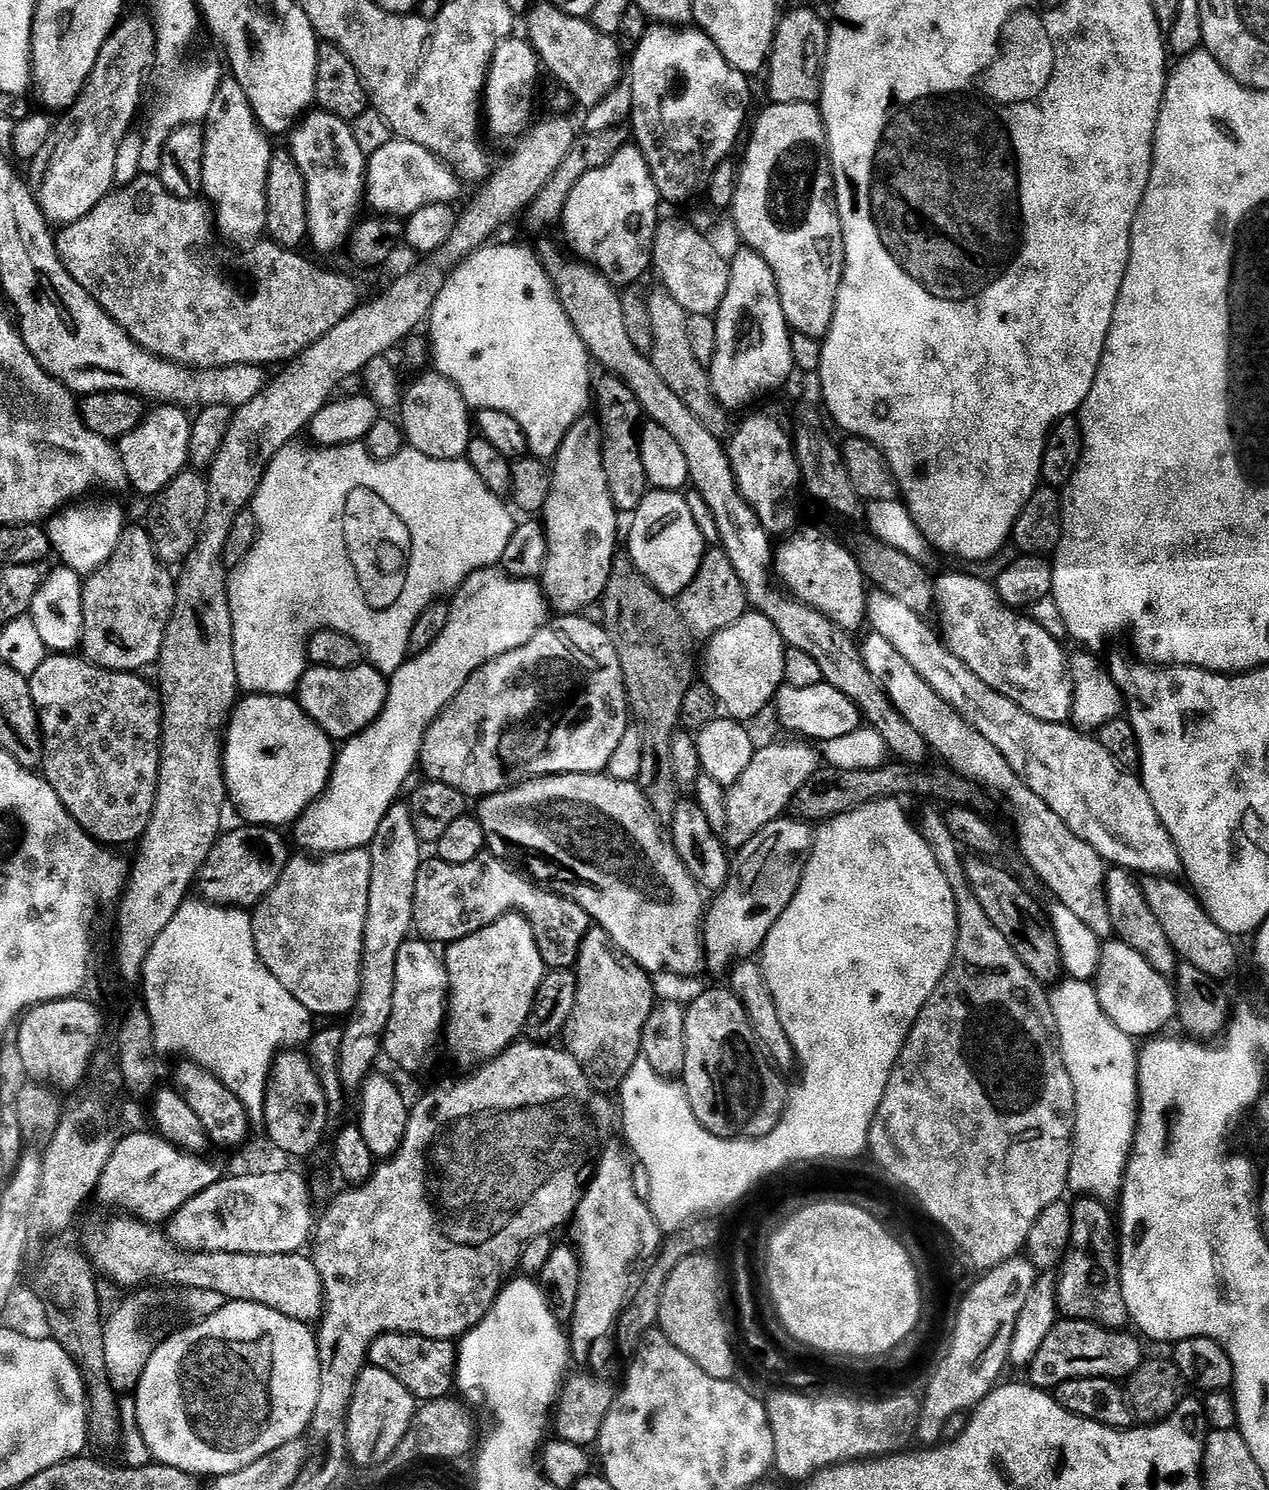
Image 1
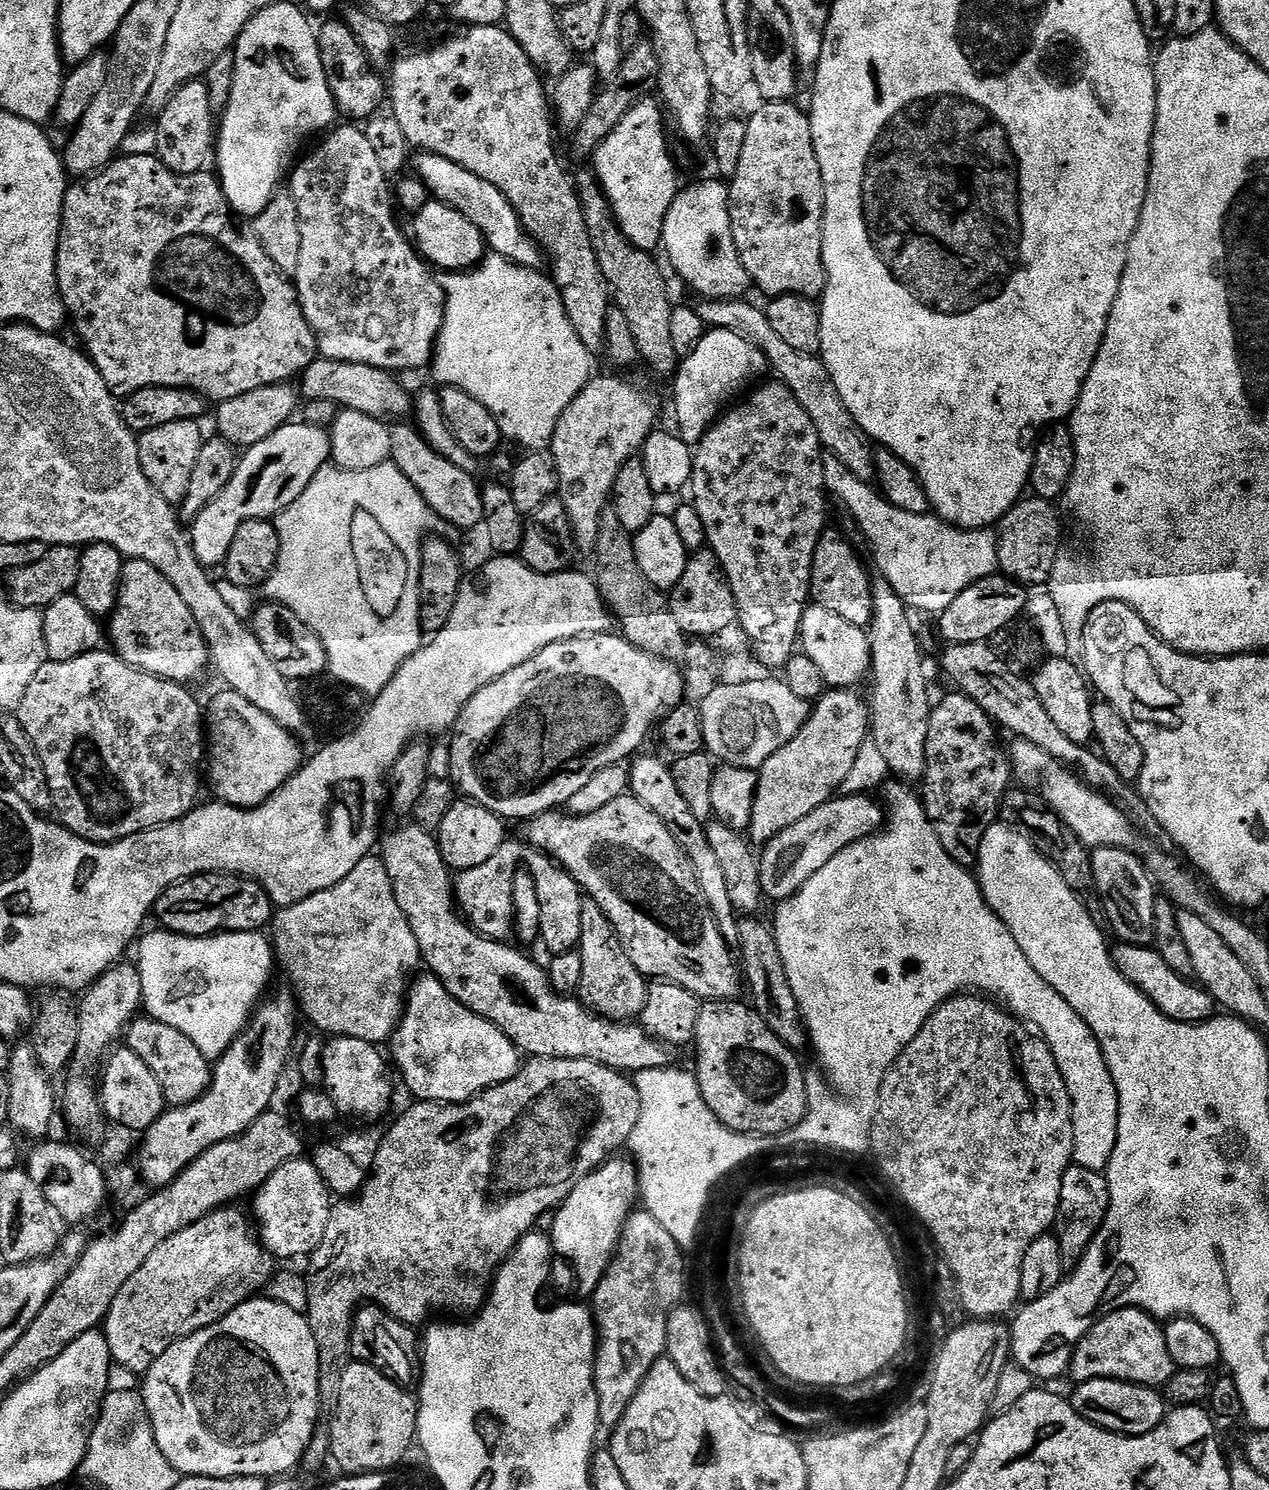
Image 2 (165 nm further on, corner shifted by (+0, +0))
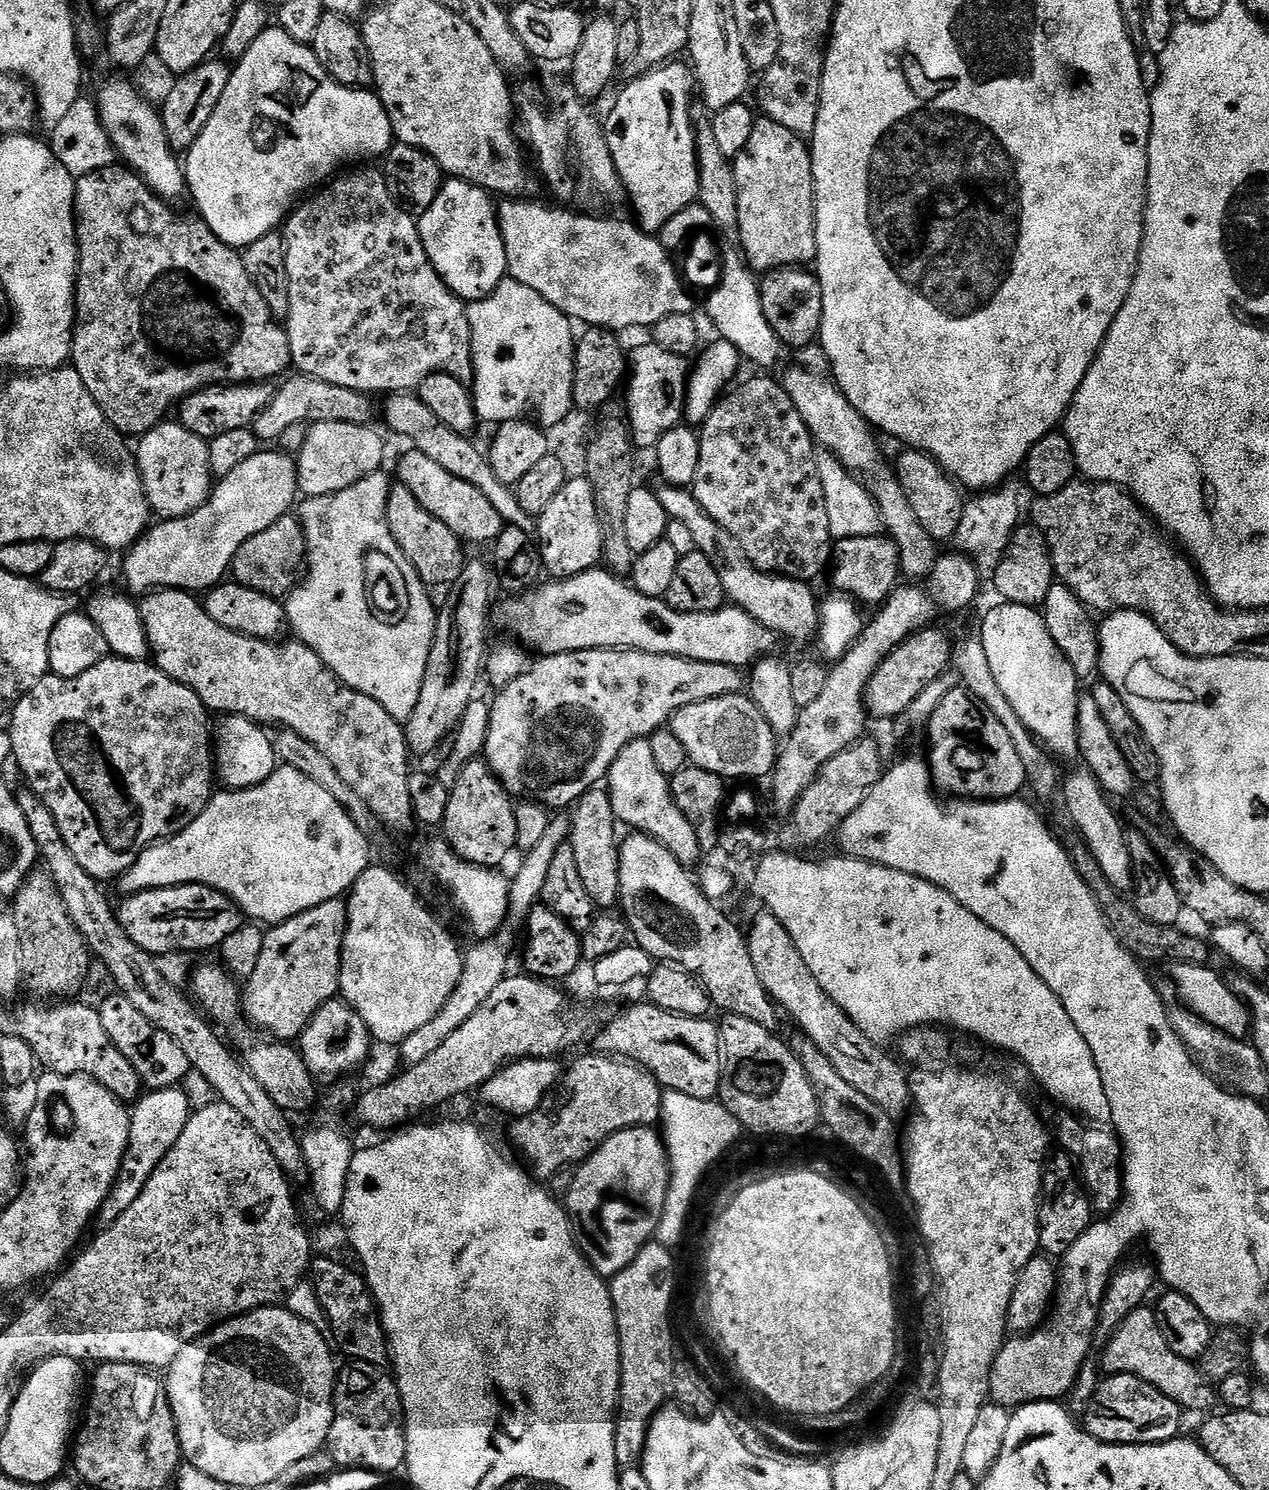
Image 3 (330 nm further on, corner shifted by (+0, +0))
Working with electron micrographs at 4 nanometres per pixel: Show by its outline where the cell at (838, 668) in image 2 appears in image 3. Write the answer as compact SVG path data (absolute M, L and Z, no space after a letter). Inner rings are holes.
M661 486L655 489L656 497L666 506L669 520L677 520L690 530L694 537L697 552L706 554L710 562L718 570L718 578L722 578L722 590L725 597L735 607L740 608L750 618L754 618L763 628L770 629L777 637L788 640L804 640L807 636L815 637L820 627L818 599L812 593L813 585L807 580L795 580L789 576L778 576L775 572L759 572L758 569L744 557L743 552L735 542L698 506L687 487Z

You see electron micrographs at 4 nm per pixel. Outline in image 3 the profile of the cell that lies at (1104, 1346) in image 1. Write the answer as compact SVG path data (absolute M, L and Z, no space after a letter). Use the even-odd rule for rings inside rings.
M1145 1306L1134 1310L1124 1324L1118 1326L1116 1332L1103 1345L1105 1373L1113 1376L1130 1374L1166 1394L1166 1398L1174 1398L1181 1409L1193 1408L1196 1412L1207 1413L1213 1403L1217 1403L1218 1396L1213 1385L1203 1376L1199 1367L1186 1358L1178 1358L1170 1346L1166 1346L1166 1338L1162 1338L1162 1330L1158 1330L1155 1311Z

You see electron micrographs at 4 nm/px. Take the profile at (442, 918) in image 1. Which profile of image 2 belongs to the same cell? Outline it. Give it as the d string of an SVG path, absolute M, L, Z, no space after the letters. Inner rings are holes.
M508 838L504 841L503 851L512 855L508 864L493 862L474 866L455 877L456 902L464 914L464 919L480 935L499 937L501 935L499 933L500 923L503 922L504 915L507 912L509 915L510 912L514 874L517 868L523 865L528 868L534 878L534 886L538 886L538 902L542 906L542 918L540 919L542 944L549 948L552 956L573 951L582 938L582 902L585 899L576 879L565 868L561 868L551 856L527 843L519 844L518 841Z

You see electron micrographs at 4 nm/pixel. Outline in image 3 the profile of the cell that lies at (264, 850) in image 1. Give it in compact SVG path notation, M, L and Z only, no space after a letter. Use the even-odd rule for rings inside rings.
M179 884L178 886L170 886L169 888L151 888L145 892L134 892L123 897L124 901L118 904L118 917L122 930L126 930L126 934L131 941L137 946L142 946L142 950L146 950L151 956L157 958L162 956L170 956L173 954L189 954L188 952L208 952L211 948L219 949L225 942L226 938L230 938L230 934L237 932L245 923L246 917L241 912L240 907L235 904L229 896L222 894L213 888L207 888L204 884Z

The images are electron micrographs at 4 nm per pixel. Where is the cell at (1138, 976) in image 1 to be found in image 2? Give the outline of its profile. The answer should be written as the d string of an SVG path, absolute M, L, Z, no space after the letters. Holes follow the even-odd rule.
M1117 943L1111 949L1111 953L1112 963L1116 965L1122 978L1126 978L1126 982L1130 982L1138 990L1142 990L1142 994L1146 994L1146 998L1150 998L1150 1002L1154 1002L1154 1006L1158 1006L1158 1010L1166 1014L1166 1018L1183 1024L1202 1024L1205 1020L1213 1019L1212 995L1205 988L1201 988L1199 983L1170 970L1170 966L1162 962L1162 954L1158 954L1155 947Z

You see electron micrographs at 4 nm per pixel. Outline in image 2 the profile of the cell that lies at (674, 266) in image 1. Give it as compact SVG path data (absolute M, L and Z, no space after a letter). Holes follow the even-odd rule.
M708 300L699 305L698 311L702 322L709 329L721 328L730 330L751 340L752 344L758 346L764 352L764 357L768 359L771 371L776 371L775 379L784 384L798 398L802 410L810 414L810 422L814 422L814 430L818 430L818 438L821 445L831 455L838 458L860 480L869 482L875 481L876 466L874 463L874 441L865 434L862 426L854 422L850 410L842 402L830 374L826 370L824 361L819 355L807 356L798 350L794 350L787 342L782 342L782 338L774 331L774 326L770 326L770 318L763 307L755 308L752 304L747 304L748 300Z

